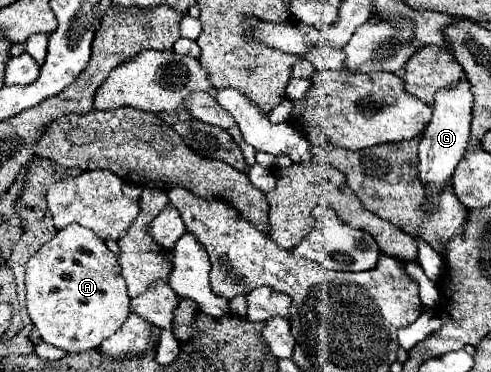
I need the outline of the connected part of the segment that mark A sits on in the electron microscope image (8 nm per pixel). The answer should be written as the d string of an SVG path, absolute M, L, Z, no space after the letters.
M79 224L59 230L33 254L27 262L25 292L27 310L41 340L67 354L99 348L105 338L123 326L129 314L127 284L117 258L95 232Z

